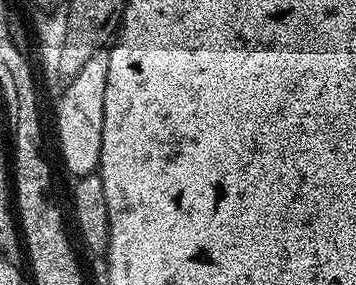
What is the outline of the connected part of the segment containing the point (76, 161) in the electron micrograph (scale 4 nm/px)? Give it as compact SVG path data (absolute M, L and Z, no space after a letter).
M107 53L93 55L77 75L73 75L66 82L63 94L59 97L59 106L55 109L55 129L59 132L59 153L63 156L63 165L72 173L72 178L78 179L96 172L101 159L101 137L105 123L105 81L109 79L109 63Z

